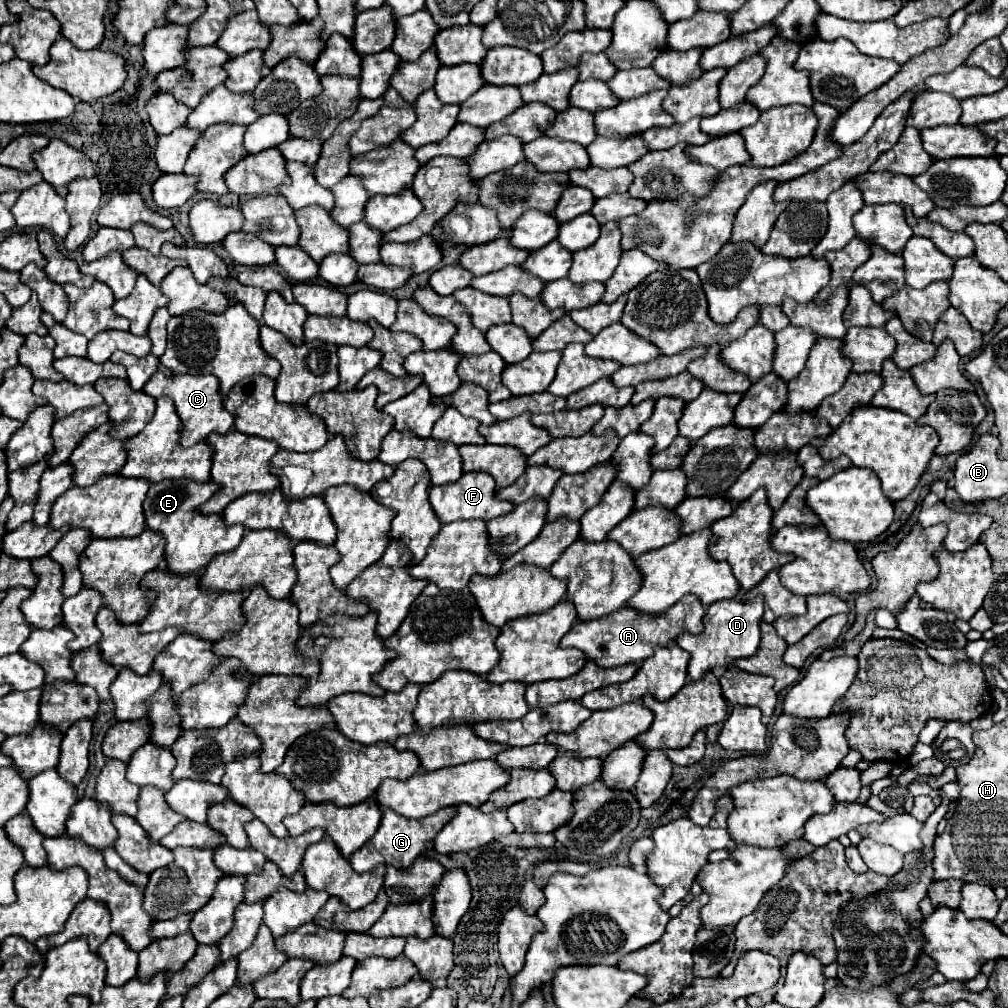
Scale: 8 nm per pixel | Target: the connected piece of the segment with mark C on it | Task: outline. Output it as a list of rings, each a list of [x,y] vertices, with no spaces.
[[[157,371],[143,387],[143,391],[151,397],[171,397],[175,401],[177,413],[183,421],[183,437],[181,437],[181,445],[191,447],[197,441],[205,439],[209,433],[217,431],[217,433],[227,433],[233,427],[233,415],[229,411],[225,411],[223,407],[223,395],[219,393],[219,379],[215,379],[213,375],[173,375],[173,377],[165,377],[161,371]]]

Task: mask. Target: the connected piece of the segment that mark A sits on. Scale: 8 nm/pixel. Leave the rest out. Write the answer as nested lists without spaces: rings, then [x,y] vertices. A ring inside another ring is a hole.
[[[683,597],[679,605],[673,605],[663,613],[663,617],[639,617],[639,613],[631,613],[627,605],[609,613],[607,617],[599,617],[595,621],[577,621],[571,631],[561,639],[561,647],[577,647],[587,653],[599,667],[613,667],[625,663],[641,663],[653,655],[655,645],[667,645],[671,639],[677,639],[683,629],[699,635],[703,631],[705,607],[695,601],[695,597]]]

